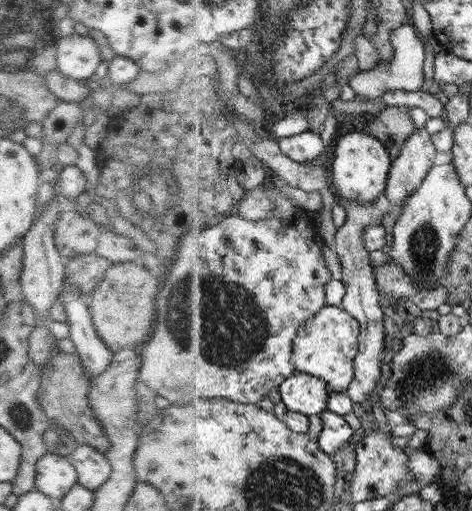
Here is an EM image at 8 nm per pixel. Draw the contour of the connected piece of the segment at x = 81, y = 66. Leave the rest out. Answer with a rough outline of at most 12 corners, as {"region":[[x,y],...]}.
{"region":[[73,33],[57,40],[58,69],[84,81],[102,61],[98,42]]}

